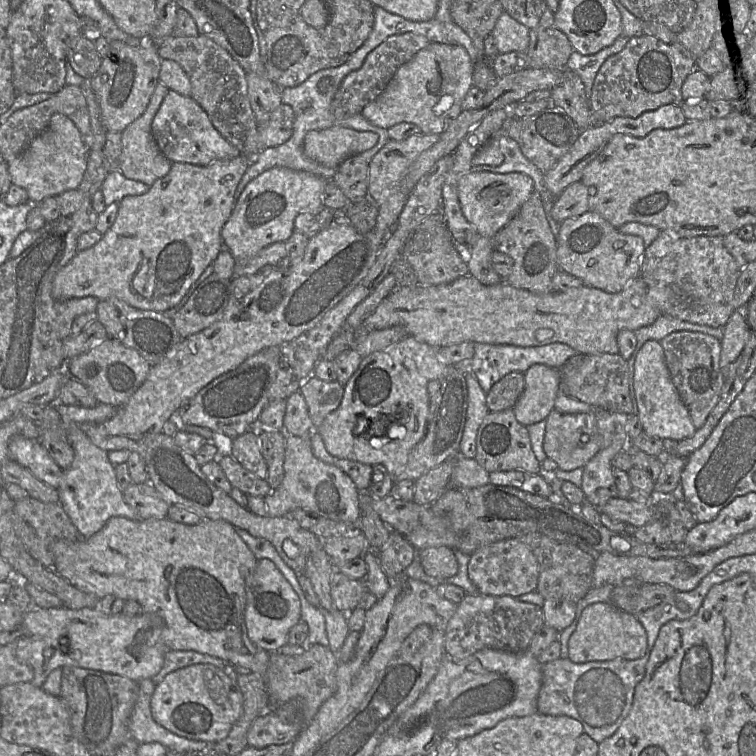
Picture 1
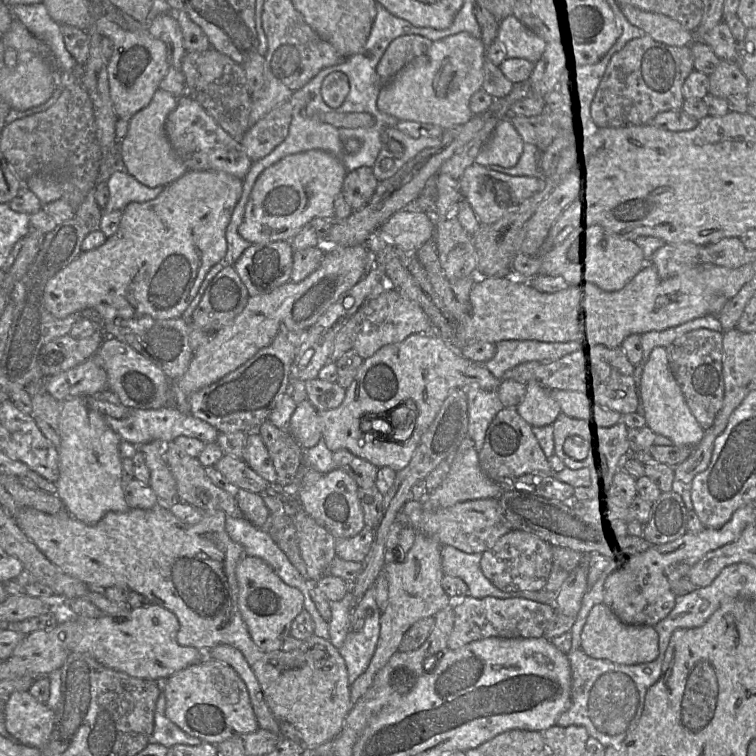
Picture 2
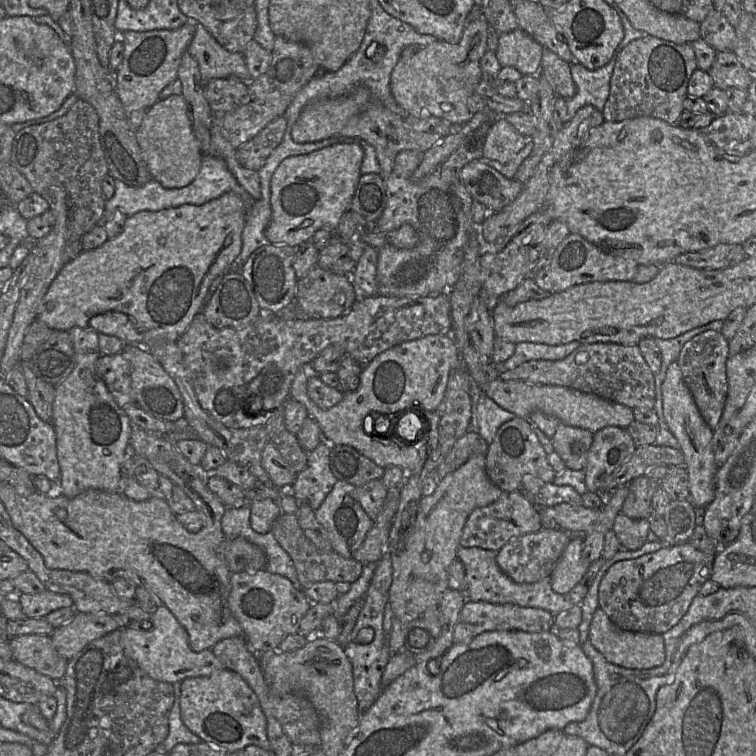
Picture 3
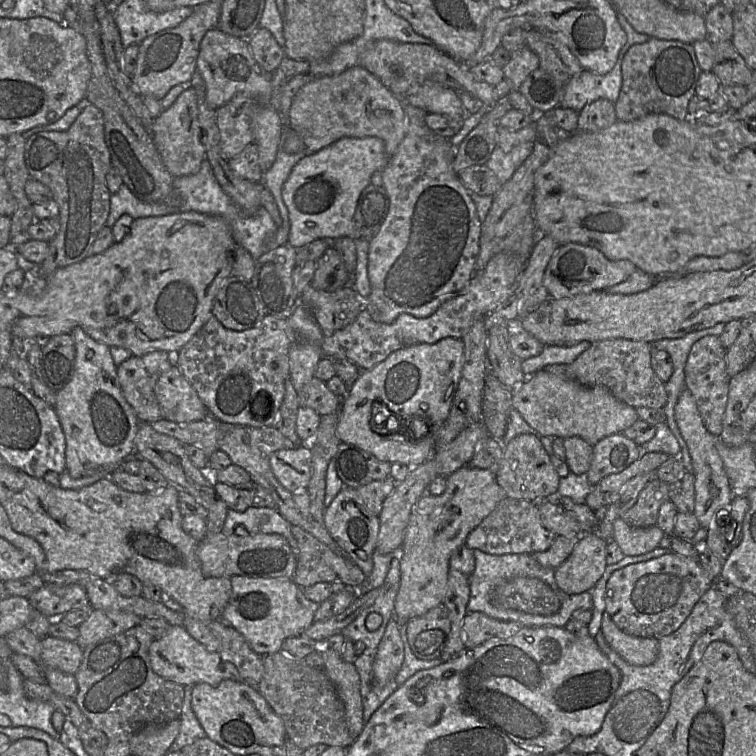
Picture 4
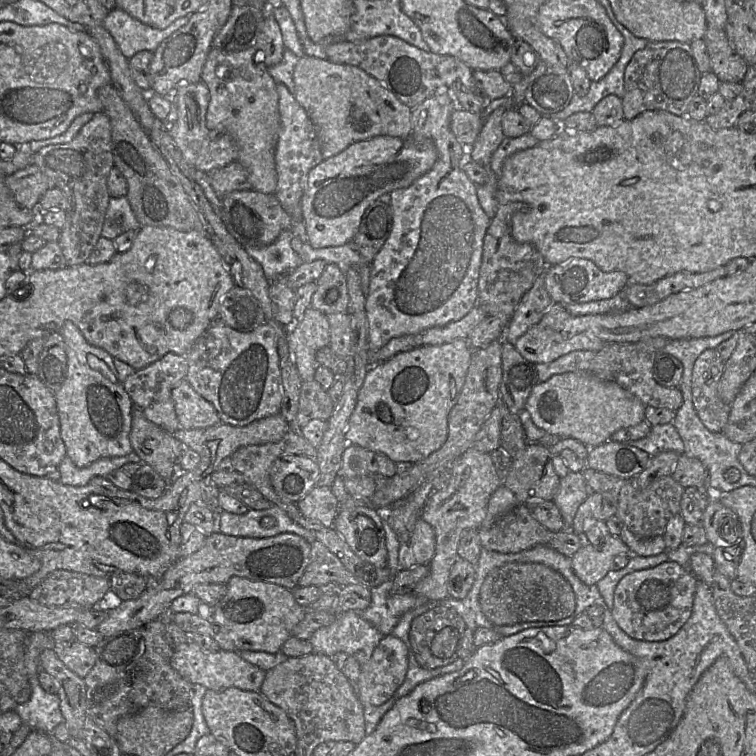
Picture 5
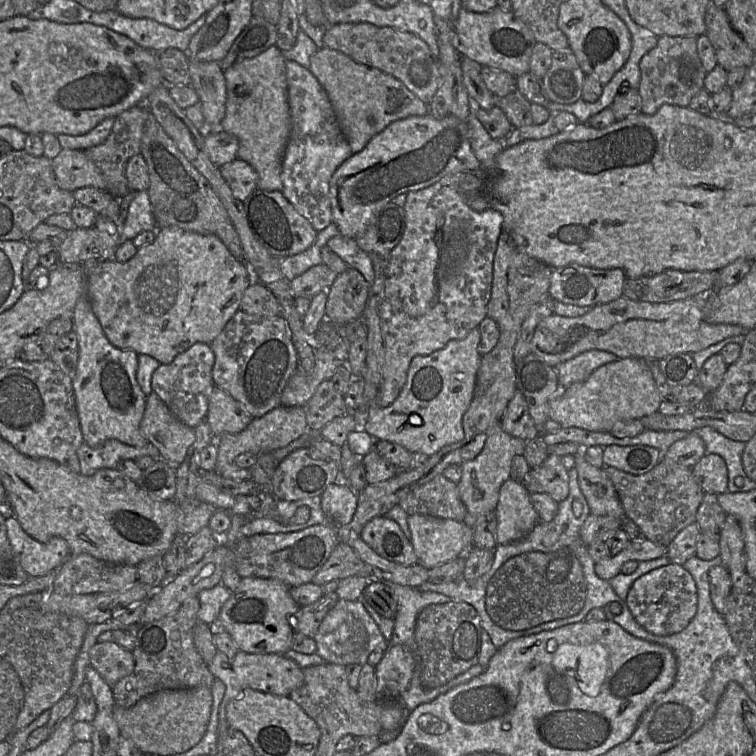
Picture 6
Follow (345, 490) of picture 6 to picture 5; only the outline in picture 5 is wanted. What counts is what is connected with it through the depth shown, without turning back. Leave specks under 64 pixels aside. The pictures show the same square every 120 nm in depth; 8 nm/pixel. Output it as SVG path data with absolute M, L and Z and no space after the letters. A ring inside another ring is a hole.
M316 486L297 505L305 517L326 527L333 527L340 511L340 503L328 486Z

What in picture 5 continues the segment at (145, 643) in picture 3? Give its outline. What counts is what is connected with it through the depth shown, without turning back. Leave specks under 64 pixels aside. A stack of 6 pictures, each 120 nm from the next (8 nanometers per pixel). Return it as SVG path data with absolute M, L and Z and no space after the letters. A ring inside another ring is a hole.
M191 640L175 645L171 658L172 667L193 685L202 685L207 689L223 691L236 687L243 690L260 691L266 676L266 670L245 660L238 651L209 651Z

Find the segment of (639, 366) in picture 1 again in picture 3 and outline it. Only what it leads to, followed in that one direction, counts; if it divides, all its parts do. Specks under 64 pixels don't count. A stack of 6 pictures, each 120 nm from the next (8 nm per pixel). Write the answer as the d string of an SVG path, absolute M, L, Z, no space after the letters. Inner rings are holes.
M672 362L666 372L662 387L663 415L669 431L677 439L684 456L688 473L690 501L694 507L704 509L714 499L718 466L712 449L713 430L703 420L692 394L686 386L677 362Z

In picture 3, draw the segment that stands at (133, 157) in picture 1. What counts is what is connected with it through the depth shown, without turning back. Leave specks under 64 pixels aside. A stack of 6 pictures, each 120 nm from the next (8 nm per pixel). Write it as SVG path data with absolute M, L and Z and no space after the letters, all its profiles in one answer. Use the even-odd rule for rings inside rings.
M182 94L159 99L149 107L136 129L136 138L152 179L163 187L182 188L197 176L202 161L201 146L193 131L188 106Z

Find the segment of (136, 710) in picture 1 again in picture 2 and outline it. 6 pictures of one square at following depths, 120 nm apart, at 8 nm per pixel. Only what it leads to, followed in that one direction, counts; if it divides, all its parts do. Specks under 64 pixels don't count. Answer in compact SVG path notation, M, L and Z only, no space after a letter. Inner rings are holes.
M161 692L156 703L151 742L171 748L174 745L200 745L204 741L187 734L167 717L166 697L164 692Z

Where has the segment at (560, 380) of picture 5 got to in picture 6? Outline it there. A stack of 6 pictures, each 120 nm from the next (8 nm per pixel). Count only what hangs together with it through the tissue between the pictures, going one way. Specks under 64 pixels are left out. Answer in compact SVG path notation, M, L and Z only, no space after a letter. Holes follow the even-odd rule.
M617 359L597 368L588 379L570 385L562 391L560 396L552 399L549 404L548 419L559 423L562 428L578 427L588 431L609 432L618 421L640 419L658 412L662 401L652 372L644 360Z

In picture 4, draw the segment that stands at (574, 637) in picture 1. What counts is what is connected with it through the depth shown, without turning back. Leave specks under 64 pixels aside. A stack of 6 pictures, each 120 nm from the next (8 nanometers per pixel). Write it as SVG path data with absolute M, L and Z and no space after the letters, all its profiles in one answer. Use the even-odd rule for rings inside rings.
M606 611L602 615L601 633L608 645L631 665L650 665L658 656L659 639L623 632Z

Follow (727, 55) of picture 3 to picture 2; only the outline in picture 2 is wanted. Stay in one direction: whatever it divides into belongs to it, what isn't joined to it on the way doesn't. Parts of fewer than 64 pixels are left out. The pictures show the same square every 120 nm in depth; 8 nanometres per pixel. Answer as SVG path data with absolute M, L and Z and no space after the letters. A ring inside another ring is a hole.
M721 60L715 71L708 75L708 93L720 98L748 92L749 79L735 61Z

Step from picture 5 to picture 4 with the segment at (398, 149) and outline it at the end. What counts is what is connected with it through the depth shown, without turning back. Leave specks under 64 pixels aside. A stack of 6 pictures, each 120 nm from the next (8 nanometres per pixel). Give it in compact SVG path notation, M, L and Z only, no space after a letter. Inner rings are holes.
M345 137L321 150L308 153L302 157L292 168L289 177L282 188L282 197L285 202L289 220L290 231L287 244L301 249L316 239L333 240L348 236L357 239L354 214L361 192L371 183L375 172L382 172L390 159L385 151L385 143L378 137Z

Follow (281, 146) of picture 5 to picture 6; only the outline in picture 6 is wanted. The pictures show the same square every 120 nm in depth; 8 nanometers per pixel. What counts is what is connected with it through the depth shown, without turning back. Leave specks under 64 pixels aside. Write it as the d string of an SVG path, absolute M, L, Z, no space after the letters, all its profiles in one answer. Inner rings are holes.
M285 60L291 133L282 159L281 178L284 197L319 232L333 223L329 182L336 169L354 153L343 135L329 97L317 78L293 60Z

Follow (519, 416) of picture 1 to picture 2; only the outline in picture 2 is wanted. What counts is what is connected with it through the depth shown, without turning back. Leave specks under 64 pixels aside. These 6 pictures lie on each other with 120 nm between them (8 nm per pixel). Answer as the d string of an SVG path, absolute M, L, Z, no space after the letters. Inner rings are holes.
M536 381L526 384L525 396L516 409L519 415L534 427L552 425L562 413L549 390Z

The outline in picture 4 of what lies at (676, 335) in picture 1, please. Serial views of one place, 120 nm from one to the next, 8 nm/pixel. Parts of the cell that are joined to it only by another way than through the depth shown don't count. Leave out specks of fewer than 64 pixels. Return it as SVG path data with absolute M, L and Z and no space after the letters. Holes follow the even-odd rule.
M705 336L691 347L684 368L686 389L693 396L705 427L716 436L722 432L728 401L730 377L726 371L726 350L719 337Z

